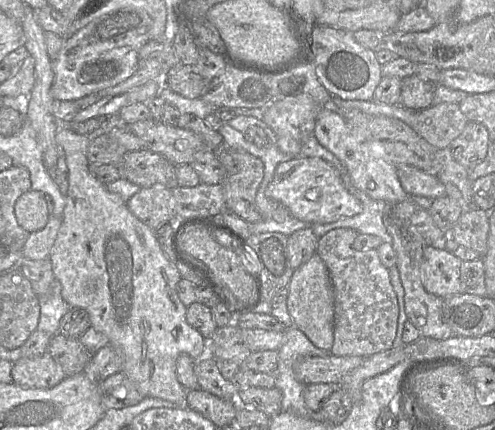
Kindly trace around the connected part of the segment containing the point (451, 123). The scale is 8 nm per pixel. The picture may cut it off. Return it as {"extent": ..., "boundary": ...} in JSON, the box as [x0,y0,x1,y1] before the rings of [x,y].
{"extent":[410,103,467,149],"boundary":[[[440,103],[416,111],[410,127],[428,143],[442,149],[450,146],[467,123],[459,104]]]}

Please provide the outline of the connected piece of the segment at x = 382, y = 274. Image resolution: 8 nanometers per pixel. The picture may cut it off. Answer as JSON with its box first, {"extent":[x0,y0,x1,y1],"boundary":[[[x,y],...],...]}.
{"extent":[316,228,399,356],"boundary":[[[338,228],[318,240],[316,254],[326,264],[334,291],[334,356],[361,356],[393,348],[397,335],[399,304],[389,269],[380,261],[377,249],[357,251],[353,242],[358,232]]]}

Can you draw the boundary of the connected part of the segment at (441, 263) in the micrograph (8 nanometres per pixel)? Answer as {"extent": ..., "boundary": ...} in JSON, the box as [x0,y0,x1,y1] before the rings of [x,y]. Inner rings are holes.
{"extent":[420,246,463,298],"boundary":[[[425,246],[420,265],[424,288],[441,298],[462,294],[460,267],[463,260],[447,249]]]}

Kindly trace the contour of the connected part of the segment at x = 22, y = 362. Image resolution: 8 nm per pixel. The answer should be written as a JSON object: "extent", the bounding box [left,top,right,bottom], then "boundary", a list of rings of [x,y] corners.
{"extent":[12,354,66,389],"boundary":[[[50,354],[20,357],[12,365],[12,382],[23,388],[50,389],[59,384],[66,374]]]}

